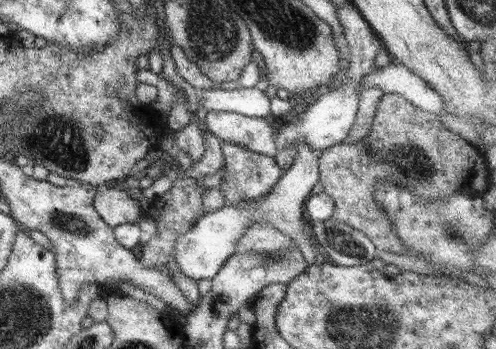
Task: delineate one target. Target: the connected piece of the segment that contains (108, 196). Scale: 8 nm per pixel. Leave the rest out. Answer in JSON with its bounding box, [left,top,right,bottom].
[94,186,145,228]

